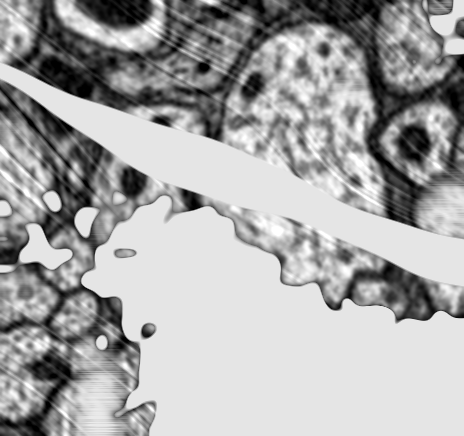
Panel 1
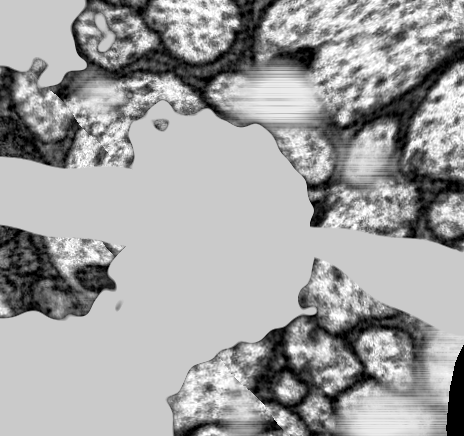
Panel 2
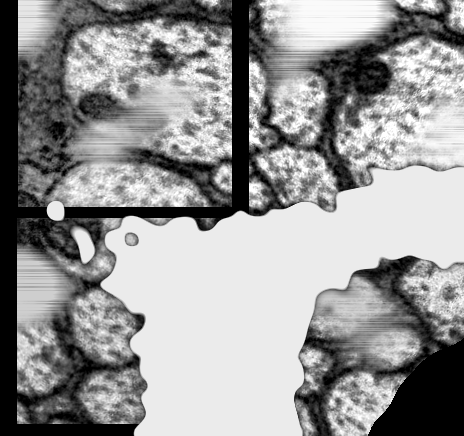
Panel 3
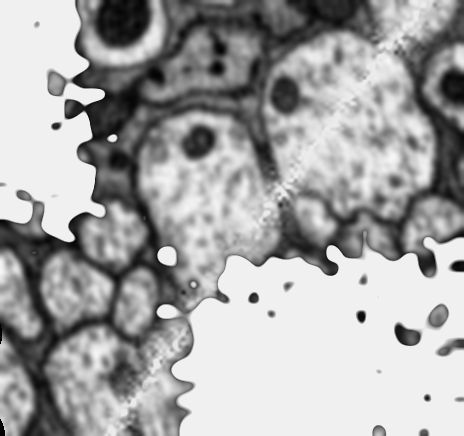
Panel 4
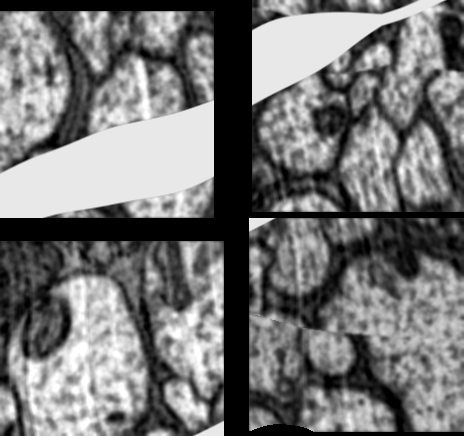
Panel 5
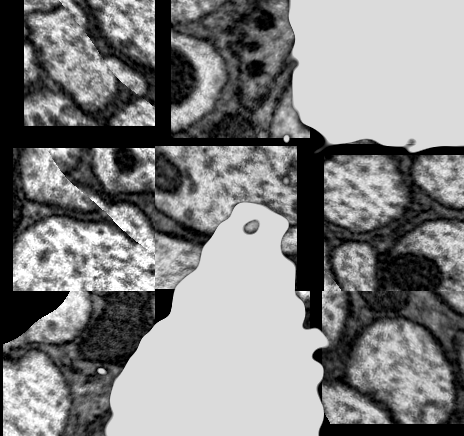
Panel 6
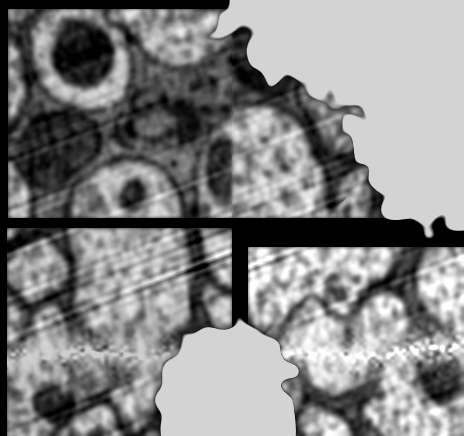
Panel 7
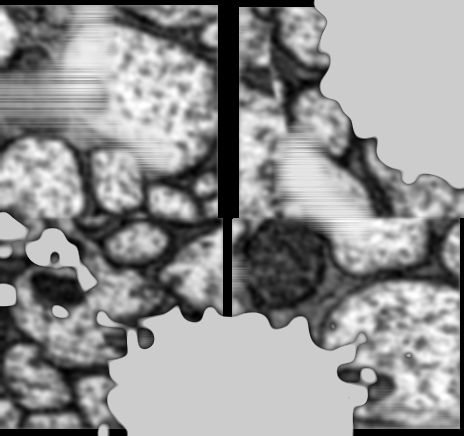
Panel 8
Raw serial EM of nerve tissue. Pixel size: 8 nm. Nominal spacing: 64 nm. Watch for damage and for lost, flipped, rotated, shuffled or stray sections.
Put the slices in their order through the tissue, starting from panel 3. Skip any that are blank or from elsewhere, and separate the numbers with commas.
3, 5, 8, 2, 7, 6, 4, 1

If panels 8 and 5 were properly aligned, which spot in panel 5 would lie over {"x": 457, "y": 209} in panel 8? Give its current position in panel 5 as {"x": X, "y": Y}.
{"x": 398, "y": 364}

